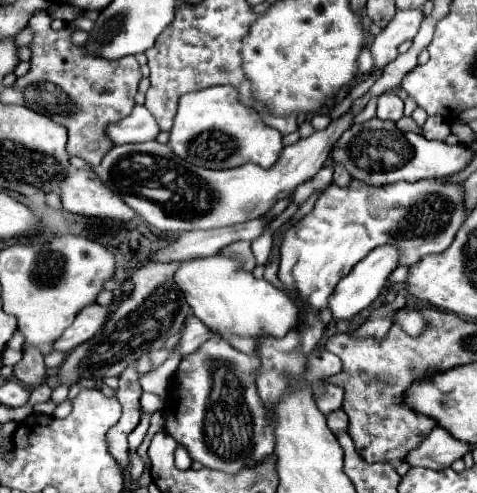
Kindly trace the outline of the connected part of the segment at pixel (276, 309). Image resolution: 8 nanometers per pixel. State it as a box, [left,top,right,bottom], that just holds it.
[173,254,299,338]

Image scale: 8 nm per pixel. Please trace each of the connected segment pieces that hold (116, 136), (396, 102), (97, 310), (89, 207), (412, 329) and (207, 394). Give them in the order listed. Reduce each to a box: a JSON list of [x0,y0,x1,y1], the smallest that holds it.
[[107,106,159,144],[377,90,403,122],[55,304,111,352],[59,168,135,220],[393,308,423,336],[163,338,273,474]]

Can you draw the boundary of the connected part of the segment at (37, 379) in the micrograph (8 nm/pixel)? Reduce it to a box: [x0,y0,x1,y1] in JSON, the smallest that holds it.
[15,350,47,388]

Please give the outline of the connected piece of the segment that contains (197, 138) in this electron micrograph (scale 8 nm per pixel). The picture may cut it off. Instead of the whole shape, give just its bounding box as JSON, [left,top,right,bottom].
[169,86,283,170]

